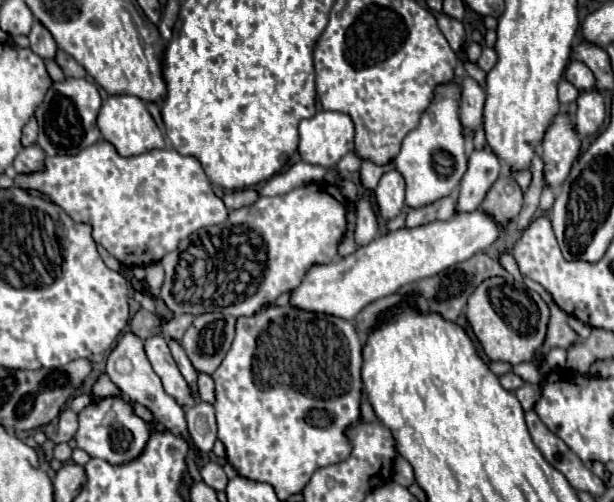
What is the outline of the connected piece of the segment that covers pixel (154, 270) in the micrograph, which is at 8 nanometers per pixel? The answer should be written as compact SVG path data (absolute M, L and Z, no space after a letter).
M152 263L152 265L146 267L146 283L148 283L152 295L158 297L160 287L162 287L162 283L164 283L164 269L162 269L160 263Z

